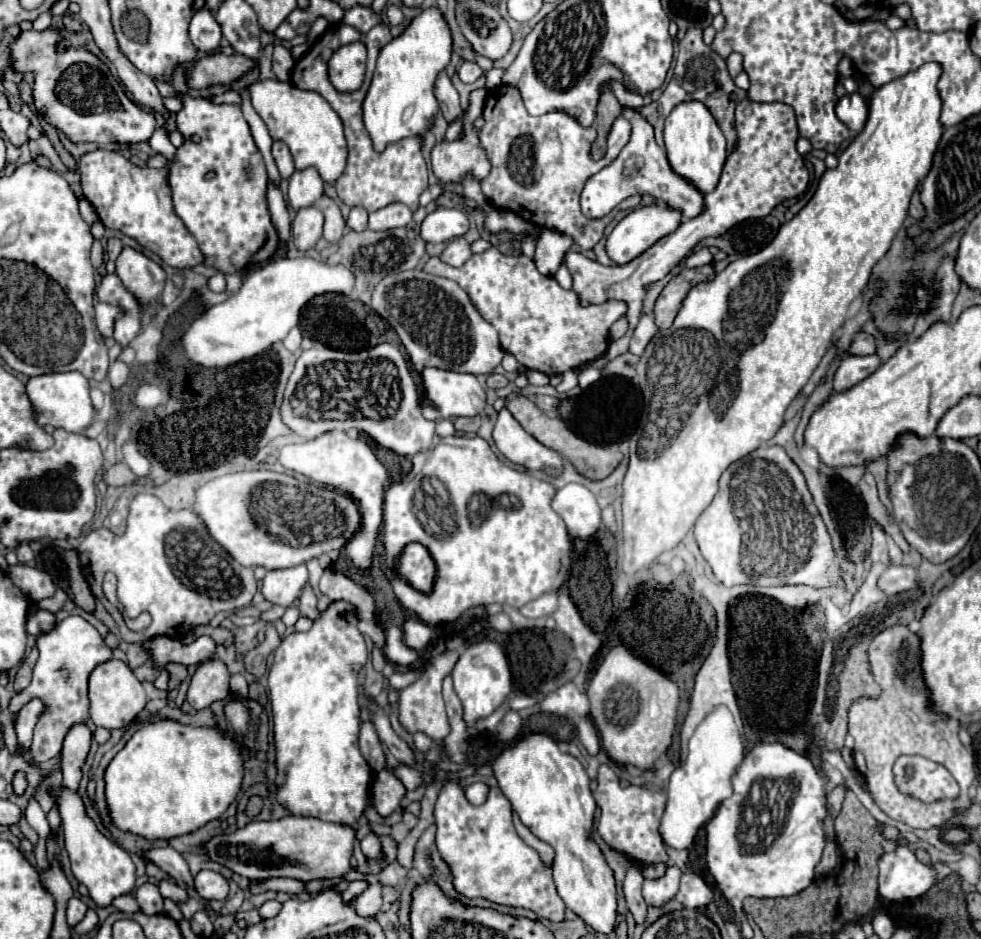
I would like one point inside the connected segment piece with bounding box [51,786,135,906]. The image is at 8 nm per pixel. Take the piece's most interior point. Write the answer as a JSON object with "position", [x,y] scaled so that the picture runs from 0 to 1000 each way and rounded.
{"position":[109,927]}

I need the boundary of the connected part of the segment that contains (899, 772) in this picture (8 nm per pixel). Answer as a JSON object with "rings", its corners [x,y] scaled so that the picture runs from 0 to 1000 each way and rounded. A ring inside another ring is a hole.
{"rings":[[[916,805],[912,809],[910,824],[912,824],[912,835],[916,843],[927,846],[937,854],[955,854],[955,852],[973,850],[973,839],[978,837],[961,816],[941,805]],[[923,816],[933,818],[933,824],[929,831],[920,829]]]}

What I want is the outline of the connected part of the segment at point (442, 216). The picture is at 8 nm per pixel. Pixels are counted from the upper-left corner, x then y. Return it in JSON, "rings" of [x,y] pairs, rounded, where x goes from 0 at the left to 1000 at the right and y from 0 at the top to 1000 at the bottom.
{"rings":[[[445,222],[429,239],[431,258],[458,258],[472,251],[478,243],[476,228],[466,222]]]}

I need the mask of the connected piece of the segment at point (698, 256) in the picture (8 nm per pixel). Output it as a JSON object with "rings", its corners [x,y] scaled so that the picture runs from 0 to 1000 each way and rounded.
{"rings":[[[715,264],[715,266],[706,268],[704,273],[700,273],[700,277],[698,277],[698,283],[700,283],[700,285],[710,285],[710,283],[725,281],[725,279],[727,279],[727,273],[725,273],[725,268],[723,268],[721,264]]]}

